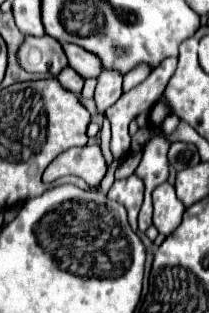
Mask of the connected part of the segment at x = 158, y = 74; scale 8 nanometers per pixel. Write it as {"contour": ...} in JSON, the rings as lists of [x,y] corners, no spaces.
{"contour":[[[168,57],[150,73],[150,77],[144,83],[126,91],[110,109],[106,109],[106,117],[110,115],[108,119],[112,125],[110,149],[112,149],[114,159],[122,161],[126,155],[132,153],[130,151],[132,139],[128,133],[128,125],[136,115],[148,113],[152,105],[162,97],[164,87],[168,79],[174,75],[176,65],[178,65],[178,57]]]}

